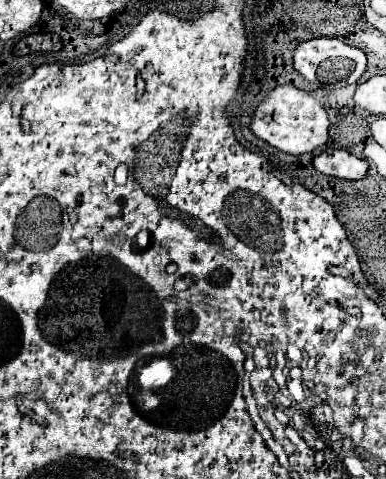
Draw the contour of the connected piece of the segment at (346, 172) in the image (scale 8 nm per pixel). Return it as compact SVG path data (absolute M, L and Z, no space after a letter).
M333 149L333 151L323 151L313 159L313 165L317 171L339 177L339 179L363 179L369 171L369 165L365 159L355 157L347 149Z

